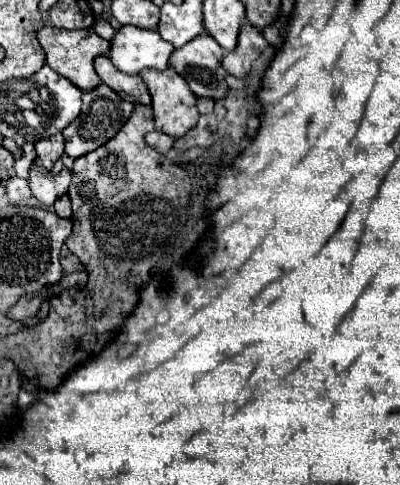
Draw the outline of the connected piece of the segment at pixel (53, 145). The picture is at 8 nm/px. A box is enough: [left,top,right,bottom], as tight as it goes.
[35,132,63,170]

